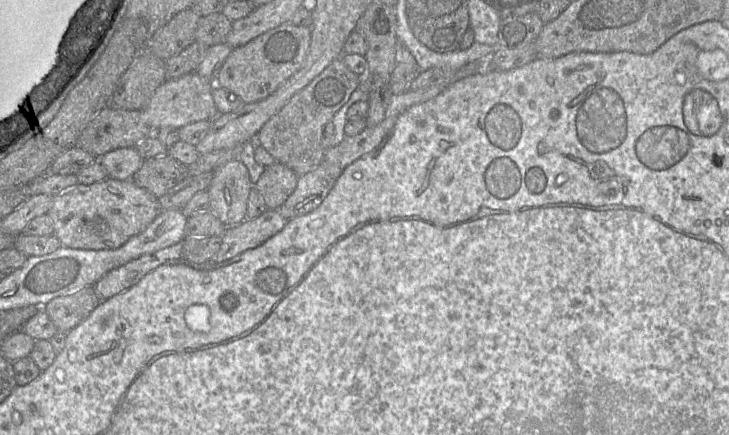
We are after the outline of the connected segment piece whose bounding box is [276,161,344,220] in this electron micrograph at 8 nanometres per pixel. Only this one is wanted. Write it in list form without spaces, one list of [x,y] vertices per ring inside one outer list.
[[[322,163],[299,176],[297,186],[288,199],[276,209],[287,220],[315,210],[327,197],[344,169],[333,163]]]

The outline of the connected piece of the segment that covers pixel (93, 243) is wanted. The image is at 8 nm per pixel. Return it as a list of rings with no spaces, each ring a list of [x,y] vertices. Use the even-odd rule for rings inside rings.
[[[106,178],[93,184],[77,184],[53,197],[48,215],[53,223],[53,235],[62,246],[81,250],[115,250],[142,232],[161,211],[158,198],[136,186],[131,180]]]

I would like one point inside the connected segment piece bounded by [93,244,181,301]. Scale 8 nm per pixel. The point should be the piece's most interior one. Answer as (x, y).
(122, 278)

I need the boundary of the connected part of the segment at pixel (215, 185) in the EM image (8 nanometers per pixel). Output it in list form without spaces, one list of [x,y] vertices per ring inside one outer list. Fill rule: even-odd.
[[[233,158],[213,171],[207,189],[209,211],[226,227],[240,224],[246,219],[247,202],[254,184],[247,167],[239,158]]]

